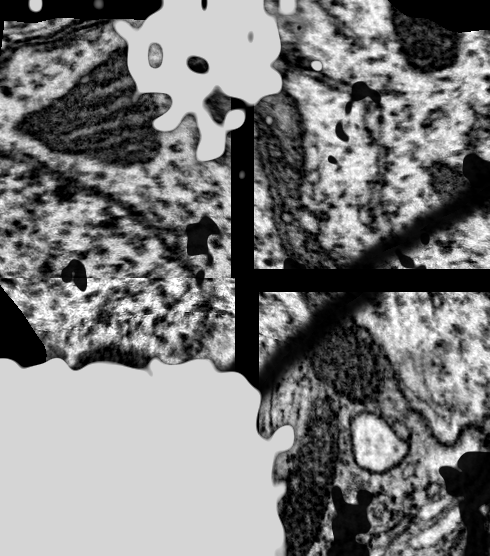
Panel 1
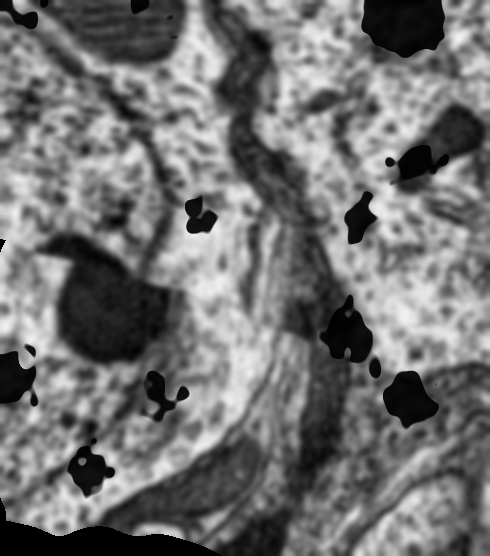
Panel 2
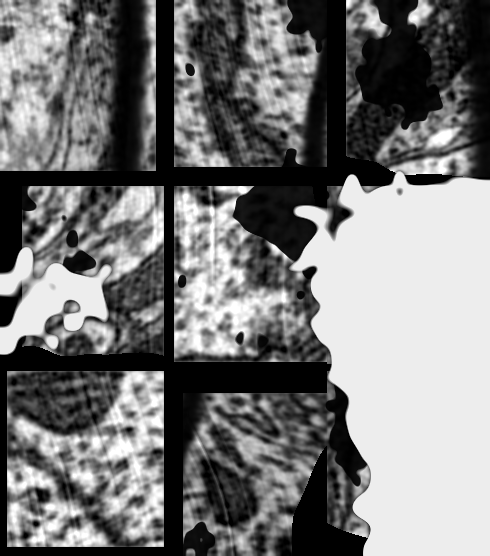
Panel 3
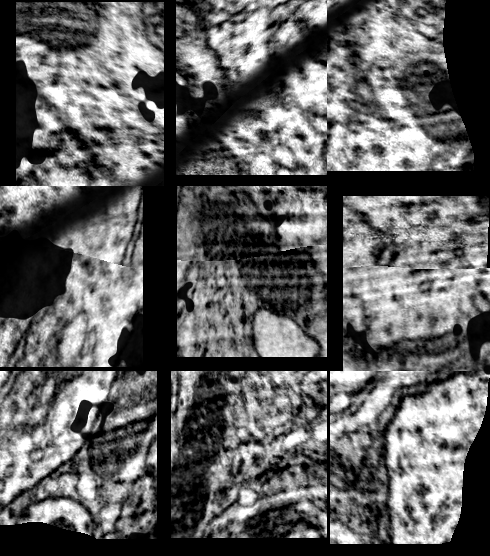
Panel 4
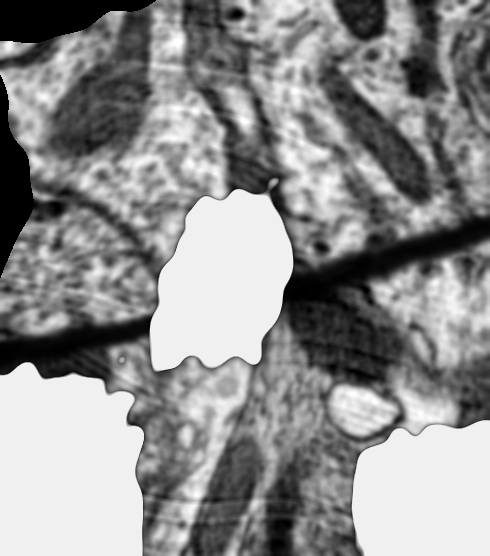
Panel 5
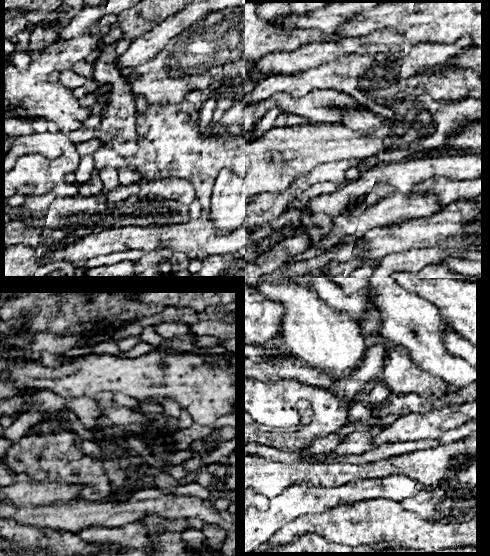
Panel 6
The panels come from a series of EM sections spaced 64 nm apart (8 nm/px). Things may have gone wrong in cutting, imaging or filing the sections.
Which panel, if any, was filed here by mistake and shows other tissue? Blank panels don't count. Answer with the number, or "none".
6

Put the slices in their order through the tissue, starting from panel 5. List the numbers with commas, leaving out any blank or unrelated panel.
5, 4, 1, 3, 2

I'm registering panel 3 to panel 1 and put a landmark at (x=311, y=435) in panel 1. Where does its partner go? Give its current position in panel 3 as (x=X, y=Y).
(x=455, y=4)

